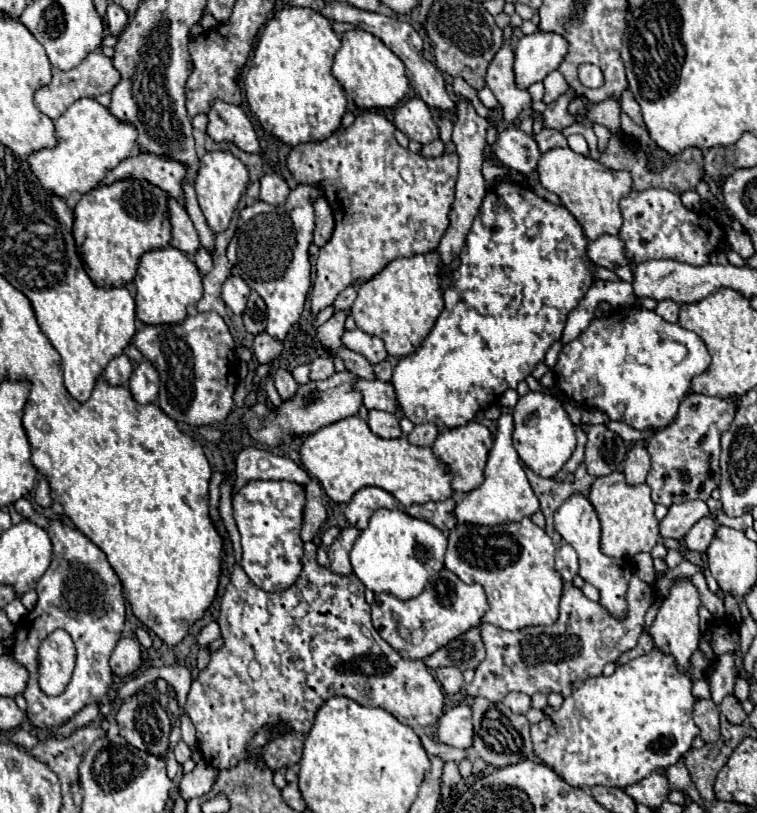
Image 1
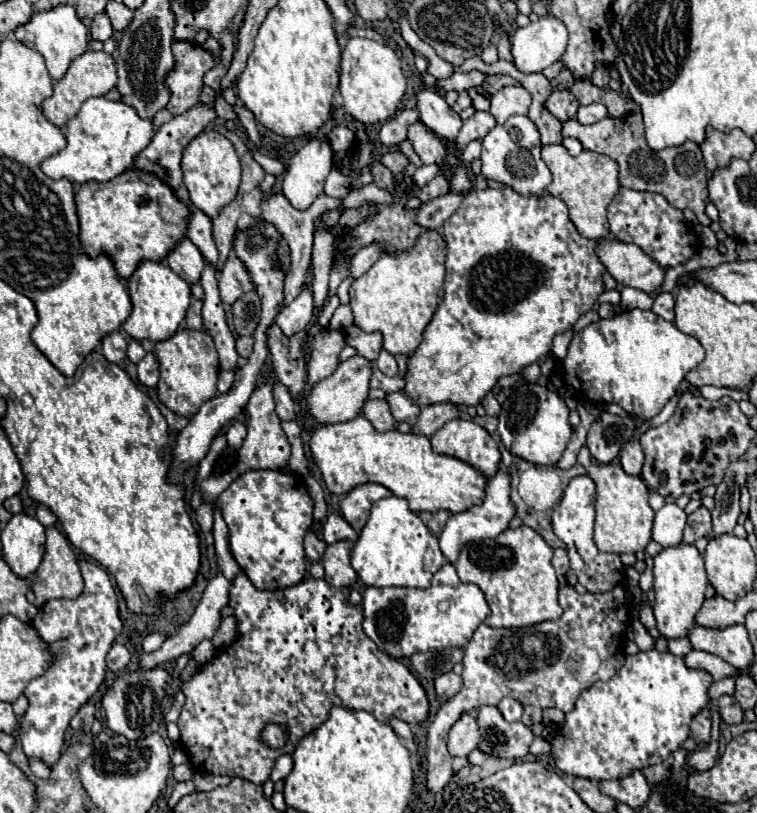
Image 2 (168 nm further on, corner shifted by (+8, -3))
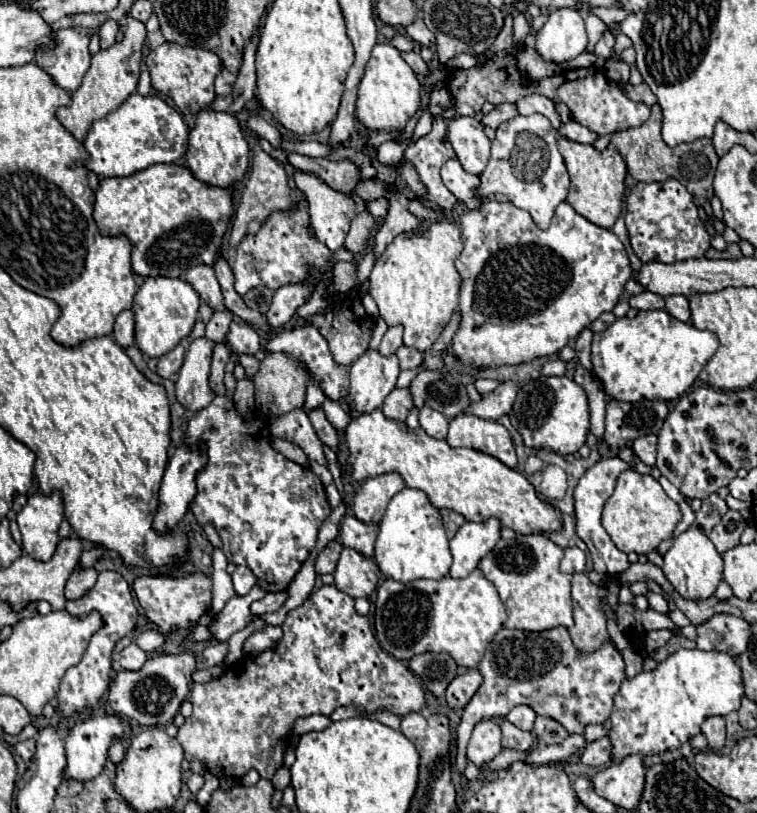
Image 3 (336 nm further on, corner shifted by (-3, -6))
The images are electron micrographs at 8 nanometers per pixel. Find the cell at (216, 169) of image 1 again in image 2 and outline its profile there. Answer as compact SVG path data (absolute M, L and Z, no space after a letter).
M204 129L186 145L182 155L182 173L184 173L184 185L190 193L190 201L210 219L214 219L222 211L222 207L236 197L242 171L234 145L222 133L214 129Z

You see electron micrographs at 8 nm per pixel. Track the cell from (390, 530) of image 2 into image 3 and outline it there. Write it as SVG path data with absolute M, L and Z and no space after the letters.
M403 488L391 498L379 524L373 558L381 574L397 582L413 582L419 578L439 580L449 574L449 540L445 536L441 514L429 504L425 492L415 488Z

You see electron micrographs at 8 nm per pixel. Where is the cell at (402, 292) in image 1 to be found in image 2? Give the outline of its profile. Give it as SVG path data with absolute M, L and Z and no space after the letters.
M438 231L420 233L416 245L398 255L384 253L350 287L354 323L362 331L382 331L384 349L392 355L414 353L422 343L422 333L438 307L438 291L444 283L446 241Z

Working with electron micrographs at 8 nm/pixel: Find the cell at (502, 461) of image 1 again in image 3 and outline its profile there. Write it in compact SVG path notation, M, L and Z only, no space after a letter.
M489 518L483 522L465 522L451 540L451 578L465 578L477 568L477 562L493 550L501 534L501 522Z

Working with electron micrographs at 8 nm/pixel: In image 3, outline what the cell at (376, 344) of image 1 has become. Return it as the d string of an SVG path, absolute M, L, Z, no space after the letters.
M393 326L385 332L383 340L381 340L381 346L379 346L379 354L383 356L389 356L389 354L395 354L395 350L403 344L403 328L401 326Z

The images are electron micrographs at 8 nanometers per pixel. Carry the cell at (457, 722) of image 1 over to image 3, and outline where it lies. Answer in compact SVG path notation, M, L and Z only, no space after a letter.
M483 720L475 726L471 740L467 744L467 758L481 766L483 762L489 762L501 752L501 730L493 720Z

